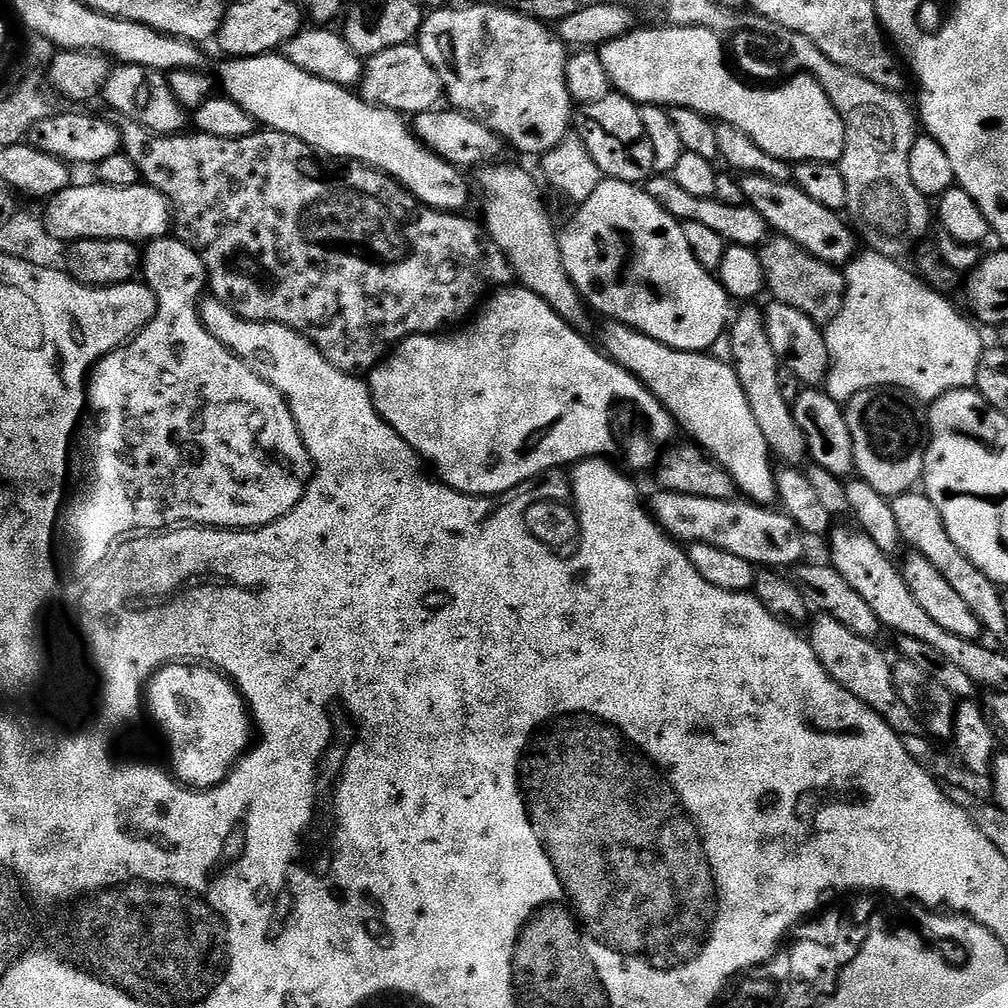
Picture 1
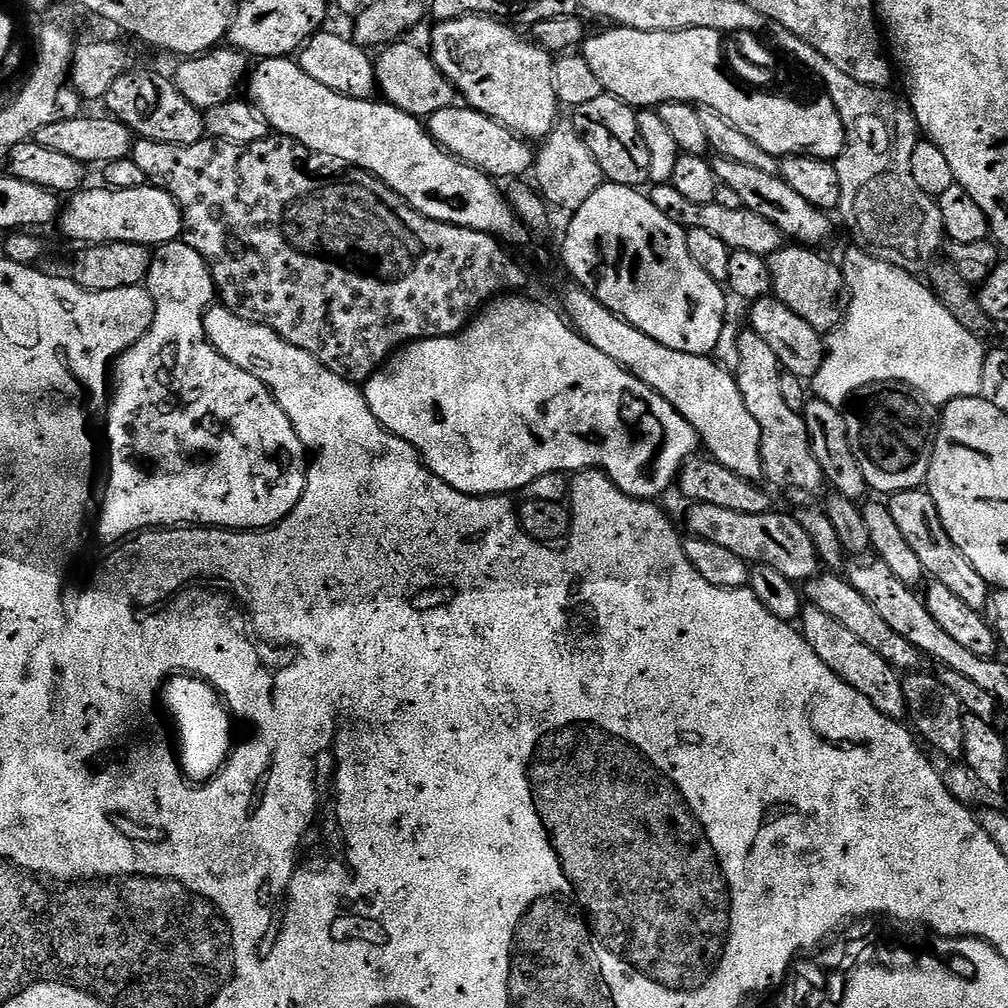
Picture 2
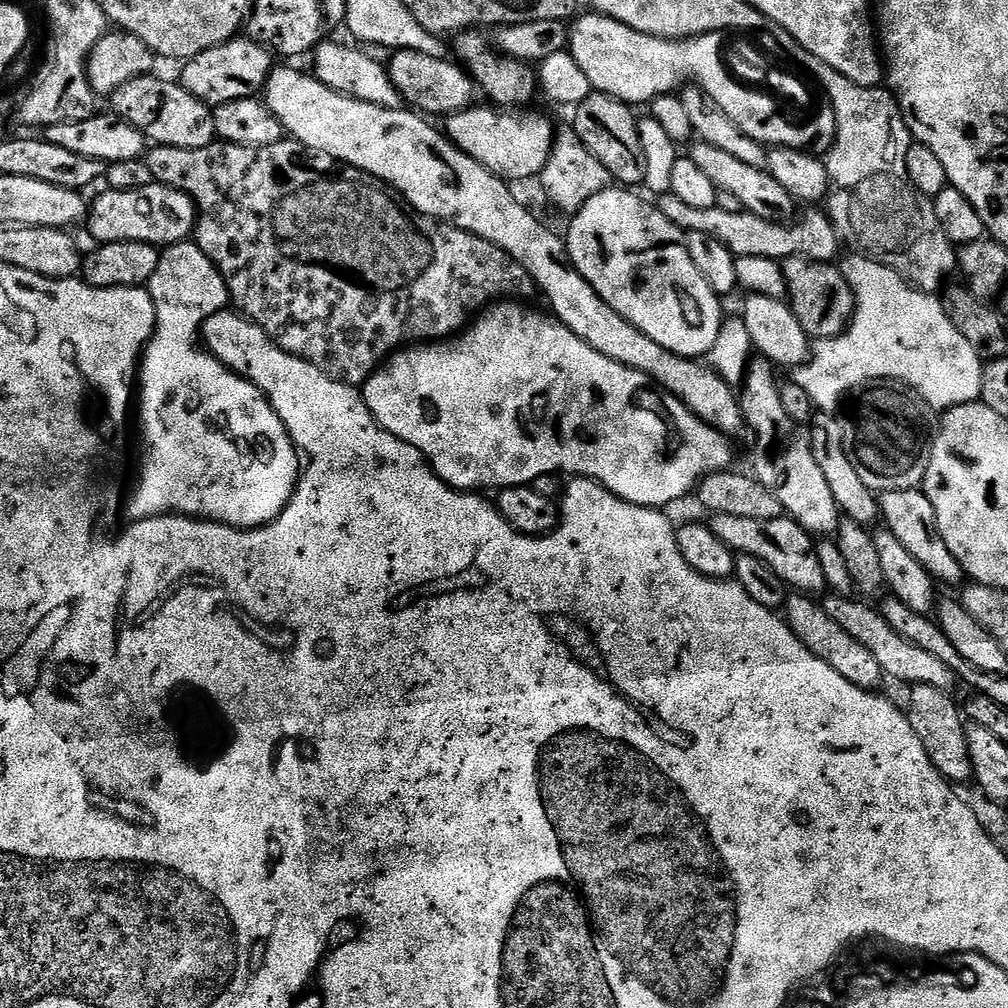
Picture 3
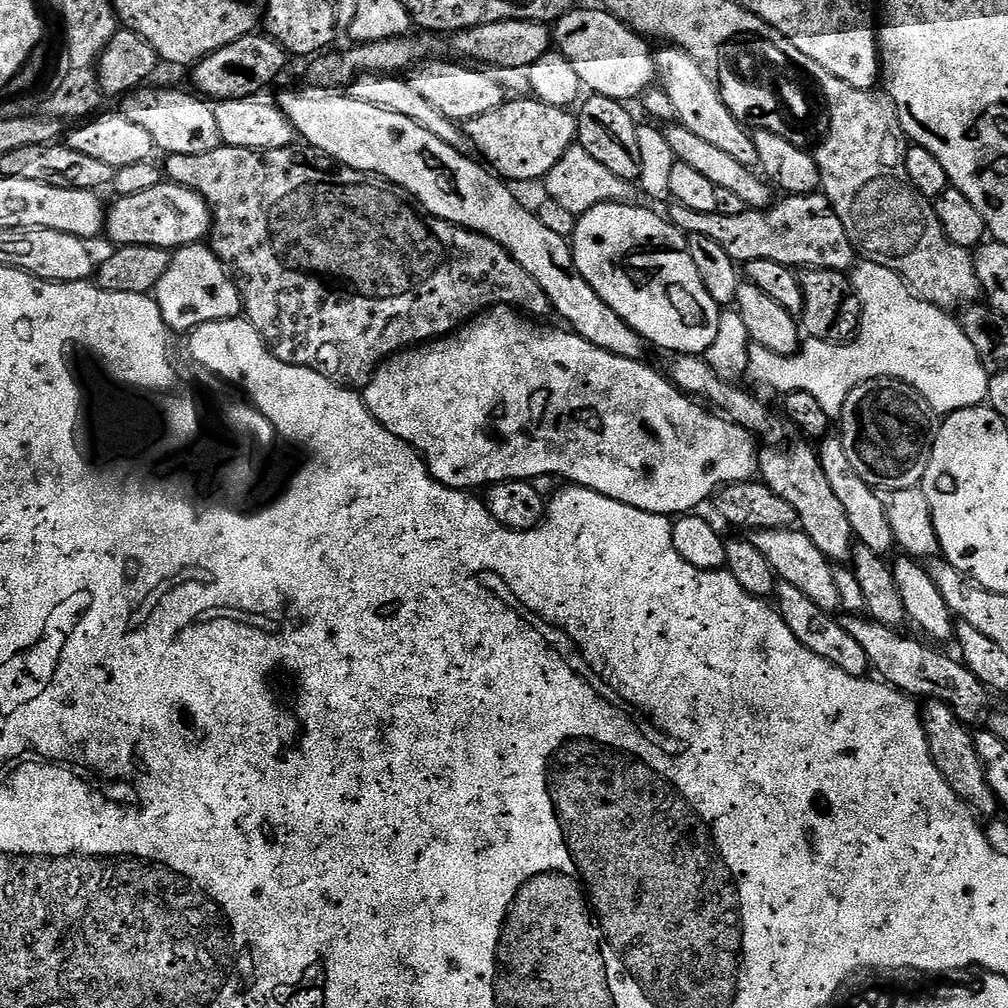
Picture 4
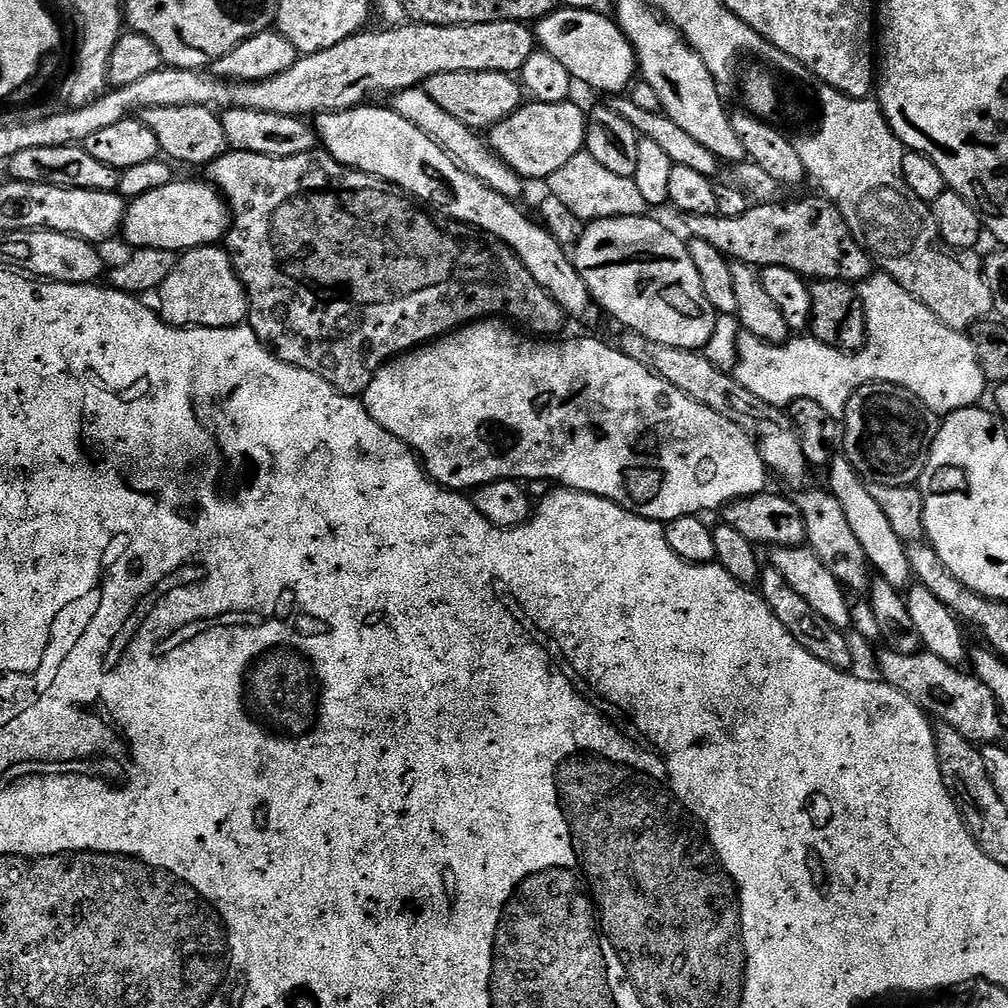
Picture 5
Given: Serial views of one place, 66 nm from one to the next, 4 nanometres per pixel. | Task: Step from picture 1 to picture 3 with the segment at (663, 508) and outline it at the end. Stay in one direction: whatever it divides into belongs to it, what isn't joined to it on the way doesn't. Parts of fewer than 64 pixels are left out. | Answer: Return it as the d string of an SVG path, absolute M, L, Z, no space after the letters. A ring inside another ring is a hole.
M730 514L713 515L710 527L727 548L737 554L753 556L769 564L782 577L785 585L804 594L823 593L826 585L822 562L818 562L813 537L801 524L791 518L779 520L755 520L754 518L733 518Z

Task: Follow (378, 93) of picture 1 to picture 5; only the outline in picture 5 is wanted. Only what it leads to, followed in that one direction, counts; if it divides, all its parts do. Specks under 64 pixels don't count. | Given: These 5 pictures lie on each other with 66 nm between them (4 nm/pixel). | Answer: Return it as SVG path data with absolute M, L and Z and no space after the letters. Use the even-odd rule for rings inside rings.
M446 72L434 74L424 81L422 87L442 110L447 110L453 118L466 122L466 126L477 130L487 130L502 118L514 114L522 103L522 88L515 75L506 72Z

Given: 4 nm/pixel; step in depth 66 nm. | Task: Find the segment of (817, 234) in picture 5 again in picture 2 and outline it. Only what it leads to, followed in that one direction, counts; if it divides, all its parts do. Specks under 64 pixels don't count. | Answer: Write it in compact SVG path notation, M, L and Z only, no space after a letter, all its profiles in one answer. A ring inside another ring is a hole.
M672 183L658 184L651 189L650 199L654 202L655 208L661 212L665 218L670 218L678 226L686 230L706 230L710 234L722 238L726 246L733 252L745 252L746 254L758 254L765 258L772 256L780 248L785 247L786 237L766 218L754 214L754 210L742 207L738 210L726 210L726 206L717 204L703 204L702 202L689 202L679 190L674 190Z

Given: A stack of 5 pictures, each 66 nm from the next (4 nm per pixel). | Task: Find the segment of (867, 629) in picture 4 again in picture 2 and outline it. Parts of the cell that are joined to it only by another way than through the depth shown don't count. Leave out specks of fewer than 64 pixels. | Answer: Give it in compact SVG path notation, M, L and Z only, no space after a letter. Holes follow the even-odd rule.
M817 574L812 576L803 581L802 596L811 607L822 610L822 614L830 614L830 618L840 620L842 626L846 626L846 630L850 630L850 634L858 634L858 638L862 638L862 642L866 646L870 646L870 650L874 650L874 654L882 654L882 658L886 658L886 662L893 668L916 670L921 667L922 653L910 642L906 642L906 638L902 638L902 634L897 634L879 616L878 610L874 610L874 606L870 606L870 602L866 602L866 598L862 598L862 594L858 594L858 590L854 590L854 586L848 583L843 575Z

